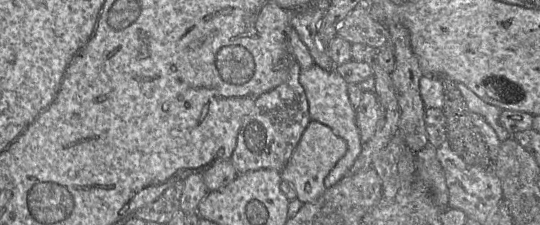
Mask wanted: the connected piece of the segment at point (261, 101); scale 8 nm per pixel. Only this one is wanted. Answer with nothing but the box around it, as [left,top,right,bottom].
[231,61,311,174]

